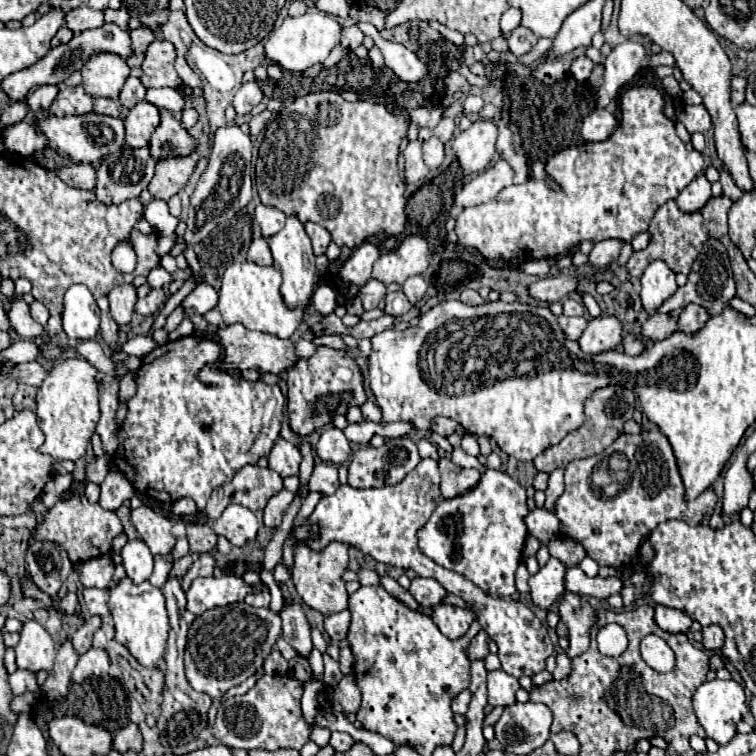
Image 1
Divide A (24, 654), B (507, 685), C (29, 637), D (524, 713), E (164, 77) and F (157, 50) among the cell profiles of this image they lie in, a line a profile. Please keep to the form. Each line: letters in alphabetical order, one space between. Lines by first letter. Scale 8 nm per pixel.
A C
B
D
E F

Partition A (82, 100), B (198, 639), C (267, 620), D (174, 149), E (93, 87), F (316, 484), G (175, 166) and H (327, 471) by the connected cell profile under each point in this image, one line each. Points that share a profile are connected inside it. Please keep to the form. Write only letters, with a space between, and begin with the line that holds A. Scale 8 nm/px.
A
B C
D
E
F H
G

